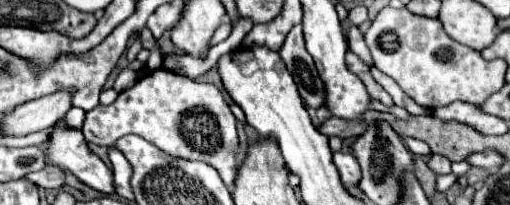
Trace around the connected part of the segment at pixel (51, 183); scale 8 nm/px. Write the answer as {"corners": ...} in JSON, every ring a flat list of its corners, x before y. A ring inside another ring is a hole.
{"corners":[[46,165,46,169,28,173,26,179,38,187,44,187,44,189,60,189,64,185,64,171,60,167]]}

